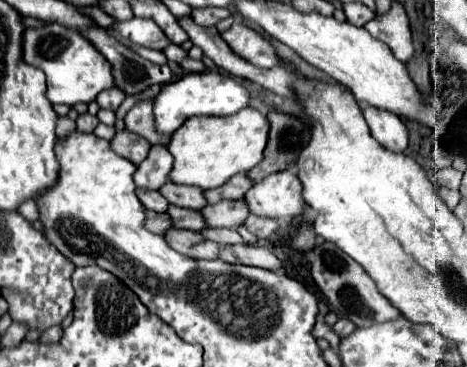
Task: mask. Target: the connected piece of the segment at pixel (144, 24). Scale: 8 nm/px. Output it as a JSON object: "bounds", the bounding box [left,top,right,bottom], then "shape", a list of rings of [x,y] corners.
{"bounds":[111,17,169,49],"shape":[[[133,17],[127,21],[115,21],[111,25],[111,31],[135,45],[143,45],[149,49],[165,49],[169,45],[169,39],[165,37],[165,33],[161,33],[157,23],[149,19]]]}

